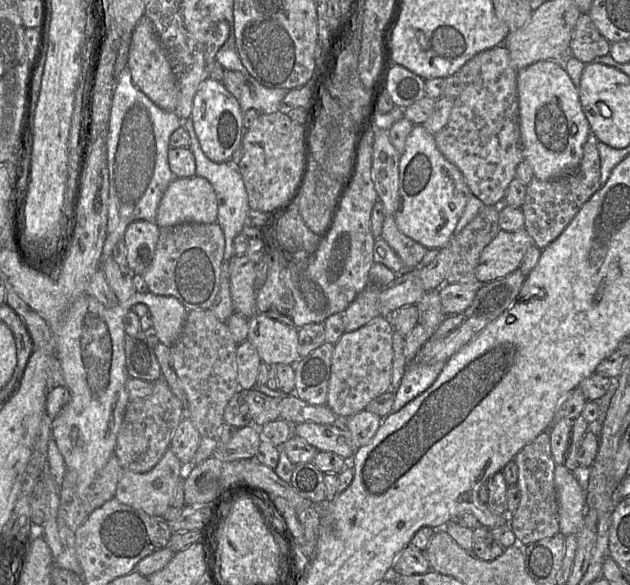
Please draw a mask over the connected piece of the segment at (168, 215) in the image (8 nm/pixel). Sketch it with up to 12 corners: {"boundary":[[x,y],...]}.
{"boundary":[[174,179],[156,213],[159,228],[215,223],[210,182]]}

